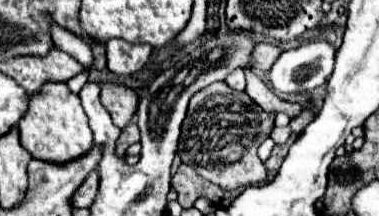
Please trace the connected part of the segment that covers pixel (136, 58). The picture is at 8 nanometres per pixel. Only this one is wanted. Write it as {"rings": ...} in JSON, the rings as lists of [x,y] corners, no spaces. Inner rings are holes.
{"rings":[[[110,39],[106,43],[106,57],[108,57],[108,69],[114,75],[132,75],[140,71],[152,53],[152,47],[148,45],[132,45],[122,39]]]}

